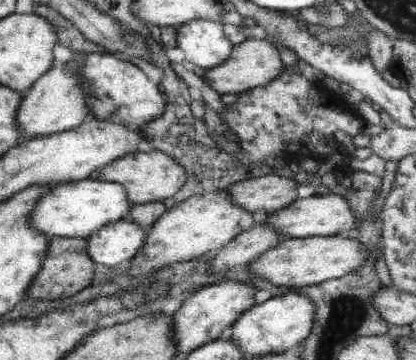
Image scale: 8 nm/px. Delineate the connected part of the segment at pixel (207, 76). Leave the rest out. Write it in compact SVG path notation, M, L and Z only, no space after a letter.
M250 16L243 17L242 22L253 30L252 38L246 38L243 42L232 45L231 56L228 60L215 68L205 68L201 77L207 86L220 95L236 94L255 88L255 86L263 86L273 78L277 78L285 66L281 62L277 48L265 39L266 33L263 34L262 26L258 26L254 18Z

